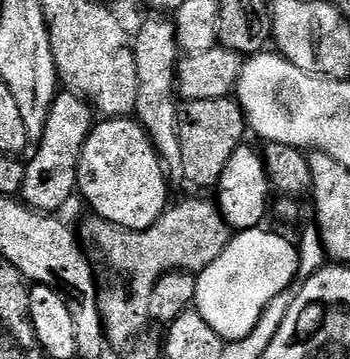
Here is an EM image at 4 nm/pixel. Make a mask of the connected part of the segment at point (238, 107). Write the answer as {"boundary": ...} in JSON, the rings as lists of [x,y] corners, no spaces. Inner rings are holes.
{"boundary":[[[233,97],[220,100],[183,101],[178,107],[178,123],[180,124],[180,157],[184,160],[184,179],[194,186],[217,187],[220,176],[224,176],[224,167],[232,160],[232,152],[243,145],[245,134],[248,134],[246,117],[242,105]]]}

